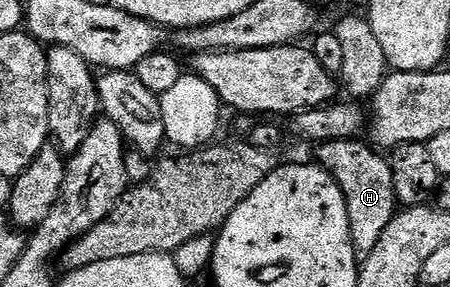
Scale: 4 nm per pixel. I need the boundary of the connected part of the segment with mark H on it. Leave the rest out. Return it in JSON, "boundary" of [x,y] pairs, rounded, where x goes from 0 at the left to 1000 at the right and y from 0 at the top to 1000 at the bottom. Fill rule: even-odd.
{"boundary":[[[800,481],[736,484],[702,516],[700,554],[749,634],[767,679],[780,840],[791,864],[796,906],[809,909],[820,875],[833,868],[833,854],[842,854],[842,826],[851,826],[851,798],[869,784],[873,753],[887,732],[887,711],[878,686],[878,645],[869,631],[862,551],[831,523],[818,495],[802,495]]]}

